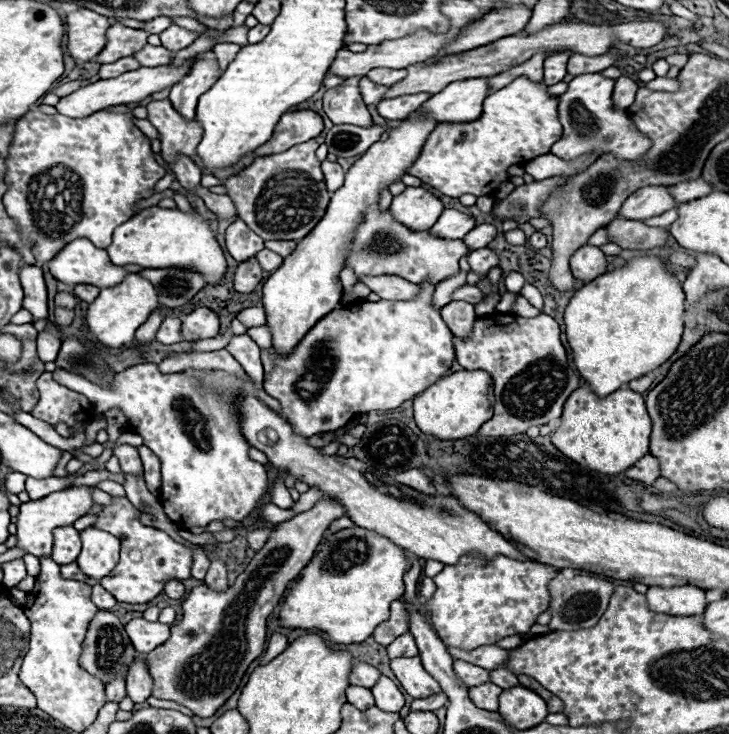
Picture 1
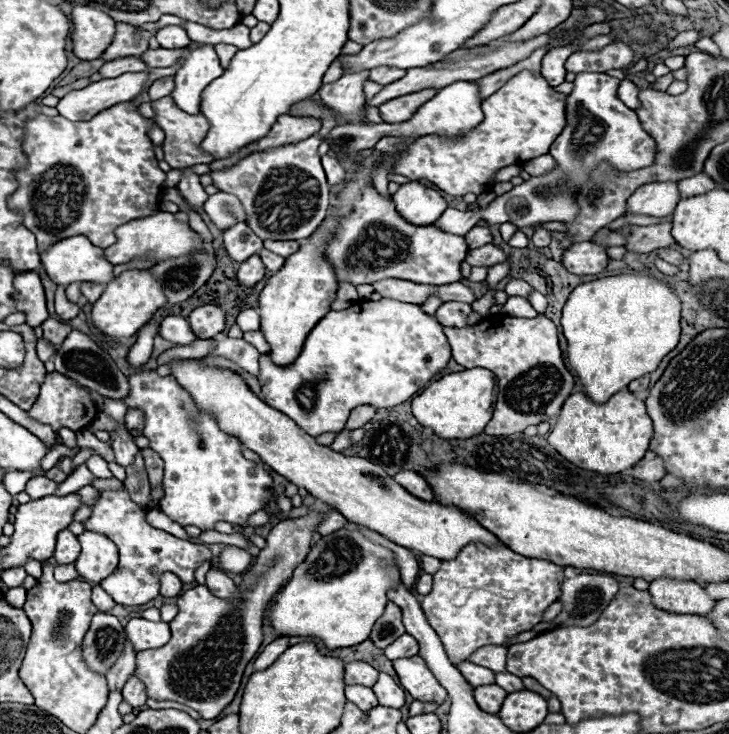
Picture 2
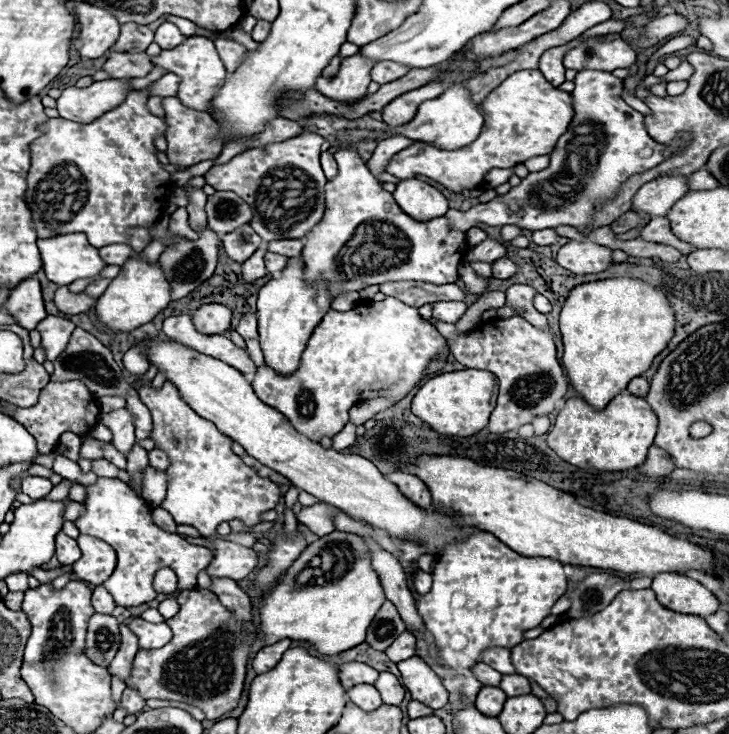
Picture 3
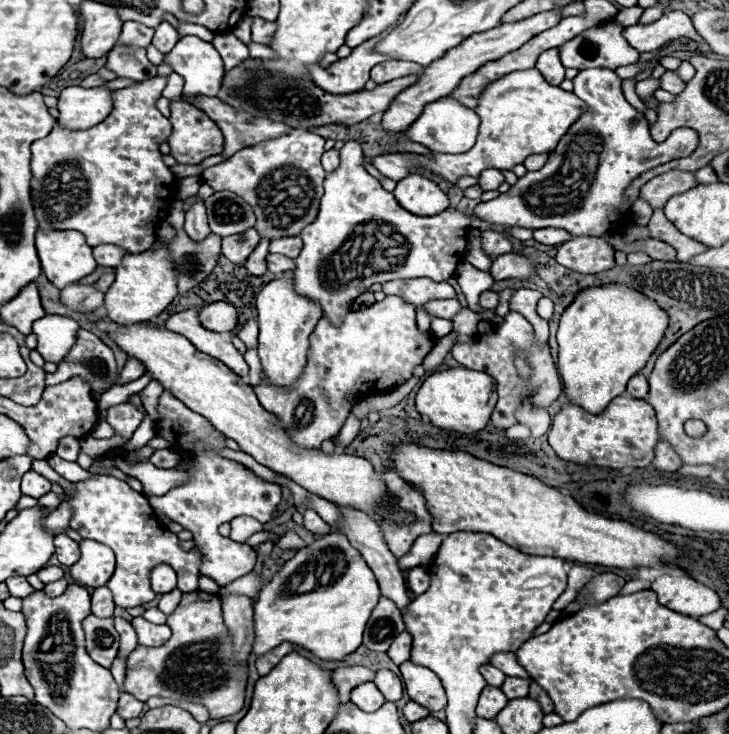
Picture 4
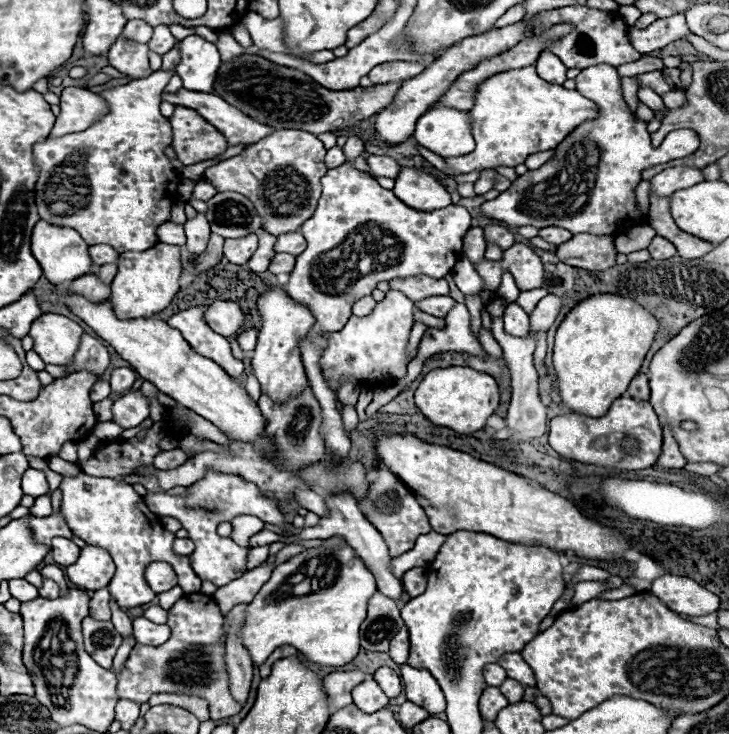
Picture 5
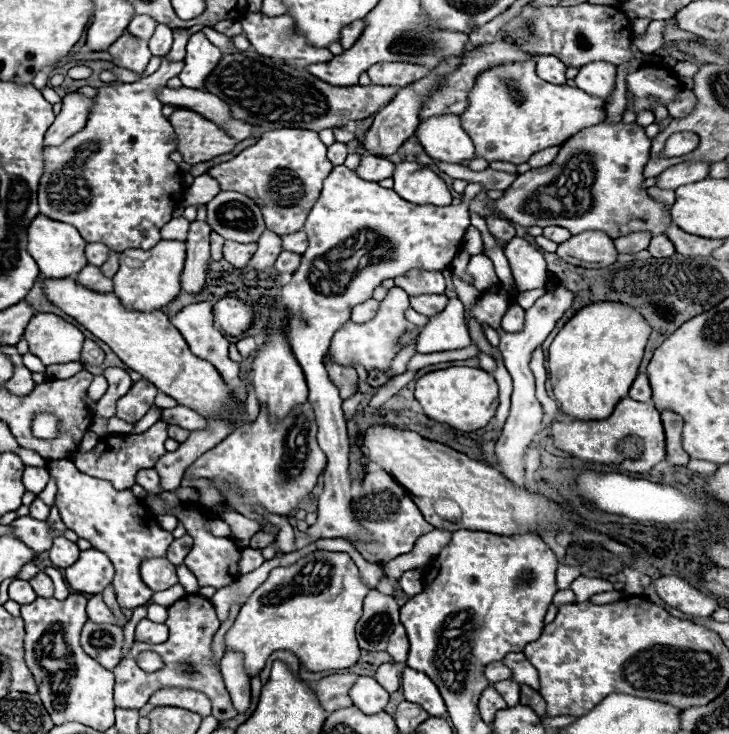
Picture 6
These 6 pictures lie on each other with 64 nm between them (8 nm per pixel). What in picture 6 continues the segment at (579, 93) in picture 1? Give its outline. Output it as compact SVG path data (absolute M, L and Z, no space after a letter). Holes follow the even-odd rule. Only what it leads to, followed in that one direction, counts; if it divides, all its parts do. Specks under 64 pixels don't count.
M604 60L590 62L580 68L580 72L574 80L576 80L576 86L582 88L584 92L610 100L610 94L616 84L616 66L610 62L604 62ZM606 122L598 124L598 126L590 126L590 128L584 128L580 130L578 134L574 134L568 142L562 144L562 150L560 154L556 156L556 160L548 166L542 166L542 168L532 168L528 170L526 174L518 174L518 178L514 180L514 184L504 192L504 196L500 200L496 200L494 204L494 210L502 216L502 218L508 218L510 222L514 224L520 224L520 226L562 226L562 228L568 228L572 234L582 234L582 232L588 232L588 230L596 230L596 232L606 232L610 238L620 238L620 236L628 236L628 234L634 234L634 232L650 232L652 236L656 234L664 234L670 226L670 214L664 206L664 202L658 202L658 200L652 200L648 196L648 190L642 188L642 182L646 180L644 178L644 166L650 158L650 138L644 134L644 128L636 126L636 124L614 124L614 126L608 126ZM678 132L668 138L668 146L664 148L666 156L680 156L688 154L698 146L698 138L692 132Z

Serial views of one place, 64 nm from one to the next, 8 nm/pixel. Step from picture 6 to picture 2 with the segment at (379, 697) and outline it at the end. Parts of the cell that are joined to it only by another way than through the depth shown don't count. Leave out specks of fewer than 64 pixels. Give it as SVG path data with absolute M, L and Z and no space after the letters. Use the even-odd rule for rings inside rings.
M360 684L346 686L346 698L348 698L348 702L354 702L364 712L378 706L378 698L376 698L374 690L368 686L360 686Z

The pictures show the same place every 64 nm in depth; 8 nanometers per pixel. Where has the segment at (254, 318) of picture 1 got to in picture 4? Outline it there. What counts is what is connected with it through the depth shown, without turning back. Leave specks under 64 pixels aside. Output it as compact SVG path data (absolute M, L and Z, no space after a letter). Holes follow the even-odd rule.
M248 320L244 328L238 332L238 338L246 344L246 348L254 348L258 340L258 324L254 320Z

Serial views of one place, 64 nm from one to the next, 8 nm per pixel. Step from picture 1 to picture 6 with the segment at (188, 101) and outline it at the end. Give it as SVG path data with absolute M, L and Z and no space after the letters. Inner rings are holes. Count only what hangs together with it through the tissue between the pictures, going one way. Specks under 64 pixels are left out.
M204 32L192 34L186 46L184 70L180 74L182 84L202 90L208 72L212 72L212 66L216 66L220 58L222 58L222 52L206 38Z

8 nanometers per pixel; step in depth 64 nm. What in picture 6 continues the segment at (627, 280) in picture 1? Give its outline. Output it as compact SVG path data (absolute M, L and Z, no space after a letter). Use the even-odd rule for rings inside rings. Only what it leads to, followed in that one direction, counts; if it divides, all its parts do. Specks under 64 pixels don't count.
M610 302L578 310L576 316L558 332L548 350L548 380L554 392L554 400L560 404L560 410L574 420L606 420L614 412L614 406L628 394L638 374L648 336L650 326L630 306Z

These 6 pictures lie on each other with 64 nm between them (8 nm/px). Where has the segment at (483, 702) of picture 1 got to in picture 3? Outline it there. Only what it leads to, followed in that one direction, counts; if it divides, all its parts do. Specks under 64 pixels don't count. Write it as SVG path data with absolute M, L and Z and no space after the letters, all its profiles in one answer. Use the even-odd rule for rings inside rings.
M484 686L480 692L478 692L478 698L476 698L476 708L480 714L484 716L498 716L500 710L504 708L504 702L506 702L506 694L496 688L496 686Z

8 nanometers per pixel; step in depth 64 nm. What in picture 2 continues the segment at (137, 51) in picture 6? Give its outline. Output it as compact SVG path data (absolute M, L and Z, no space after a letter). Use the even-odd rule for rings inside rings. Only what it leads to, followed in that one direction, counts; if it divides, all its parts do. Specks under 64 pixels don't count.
M122 56L122 58L114 58L114 60L106 62L100 68L100 74L104 78L116 78L126 72L146 72L146 70L148 70L148 66L140 56Z

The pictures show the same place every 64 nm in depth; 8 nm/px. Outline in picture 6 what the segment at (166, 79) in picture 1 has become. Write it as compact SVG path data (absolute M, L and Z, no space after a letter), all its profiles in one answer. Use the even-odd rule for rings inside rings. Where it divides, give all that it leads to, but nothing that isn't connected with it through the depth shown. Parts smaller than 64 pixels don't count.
M70 92L64 96L62 104L62 112L56 116L54 124L48 128L44 136L44 146L60 146L72 134L80 132L86 126L92 98L84 98L78 92Z

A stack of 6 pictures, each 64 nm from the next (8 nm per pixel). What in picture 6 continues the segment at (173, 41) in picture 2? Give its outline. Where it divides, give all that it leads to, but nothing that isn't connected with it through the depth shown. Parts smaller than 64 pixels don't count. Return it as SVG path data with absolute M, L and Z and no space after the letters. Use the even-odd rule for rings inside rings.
M158 24L154 36L150 38L150 52L154 56L164 56L172 48L172 28Z

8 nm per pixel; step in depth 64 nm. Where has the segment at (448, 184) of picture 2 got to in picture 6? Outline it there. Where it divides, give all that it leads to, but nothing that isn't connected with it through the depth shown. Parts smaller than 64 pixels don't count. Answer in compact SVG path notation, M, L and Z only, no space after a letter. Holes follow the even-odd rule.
M506 62L480 72L468 94L468 108L460 114L461 125L474 142L476 156L524 164L532 154L560 146L580 130L606 118L606 102L580 88L548 84L536 74L536 62ZM364 156L360 160L360 166L354 170L360 178L368 180L368 182L380 182L384 178L390 178L394 172L394 164L386 158L378 158L378 156Z

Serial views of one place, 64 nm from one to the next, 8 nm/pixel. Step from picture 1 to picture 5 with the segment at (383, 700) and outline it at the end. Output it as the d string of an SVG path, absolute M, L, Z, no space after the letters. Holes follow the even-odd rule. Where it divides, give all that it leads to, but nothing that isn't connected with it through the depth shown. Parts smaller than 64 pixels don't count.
M388 666L378 668L376 674L374 674L374 680L376 680L376 682L380 684L380 688L388 694L388 698L396 698L396 696L400 694L400 690L402 690L402 684L400 684L398 674L396 674L392 668L388 668Z

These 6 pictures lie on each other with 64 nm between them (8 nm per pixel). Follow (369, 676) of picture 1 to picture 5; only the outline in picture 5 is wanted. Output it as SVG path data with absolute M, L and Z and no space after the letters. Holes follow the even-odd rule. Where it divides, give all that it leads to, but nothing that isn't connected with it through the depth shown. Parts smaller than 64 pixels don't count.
M332 672L328 674L324 680L322 680L322 686L324 686L324 692L328 696L328 706L332 710L340 710L344 706L350 706L352 704L352 688L356 684L362 682L362 678L366 678L364 672Z

